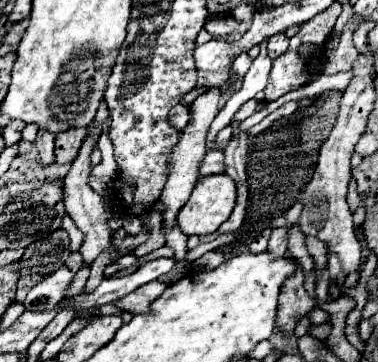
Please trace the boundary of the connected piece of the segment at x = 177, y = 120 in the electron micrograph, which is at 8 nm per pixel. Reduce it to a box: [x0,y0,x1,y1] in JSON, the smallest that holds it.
[168,104,190,130]

